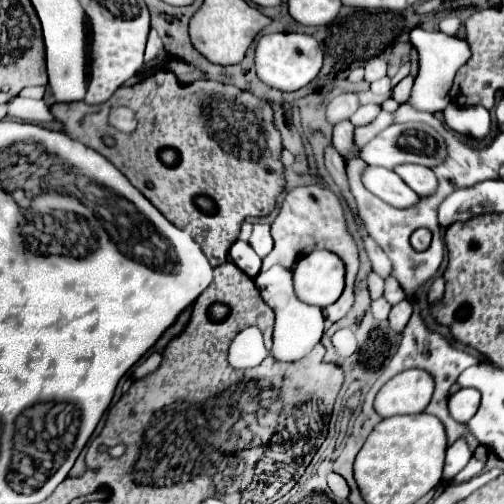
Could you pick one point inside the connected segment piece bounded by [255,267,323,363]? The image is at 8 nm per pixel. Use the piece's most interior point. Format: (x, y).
(298, 328)

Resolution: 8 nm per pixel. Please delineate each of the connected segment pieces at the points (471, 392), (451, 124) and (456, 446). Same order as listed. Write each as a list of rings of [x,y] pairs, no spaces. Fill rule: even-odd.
[[[459,389],[449,397],[449,413],[455,421],[467,423],[479,409],[481,393],[477,389]]]
[[[449,103],[443,111],[443,117],[445,117],[445,123],[449,129],[453,129],[459,135],[467,135],[471,139],[477,139],[477,141],[487,139],[493,131],[491,115],[481,105],[459,107],[455,103]]]
[[[457,439],[451,447],[447,447],[447,457],[445,457],[445,467],[443,467],[443,481],[451,483],[455,475],[469,463],[473,457],[473,451],[465,439]]]

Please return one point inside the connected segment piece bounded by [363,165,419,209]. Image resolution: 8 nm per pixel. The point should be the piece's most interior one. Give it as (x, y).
(382, 182)

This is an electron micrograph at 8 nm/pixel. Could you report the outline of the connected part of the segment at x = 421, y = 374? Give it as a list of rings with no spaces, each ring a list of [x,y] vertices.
[[[409,369],[389,379],[375,397],[375,411],[381,417],[421,413],[433,395],[433,377],[421,369]]]

